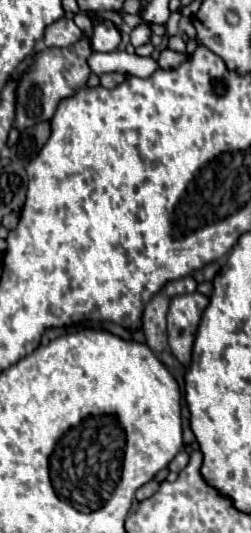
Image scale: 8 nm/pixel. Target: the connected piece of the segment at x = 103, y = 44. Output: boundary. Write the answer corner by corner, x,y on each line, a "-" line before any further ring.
109,19
105,21
97,21
95,23
95,33
93,33
93,51
115,51
121,43
121,31
117,29
117,25

